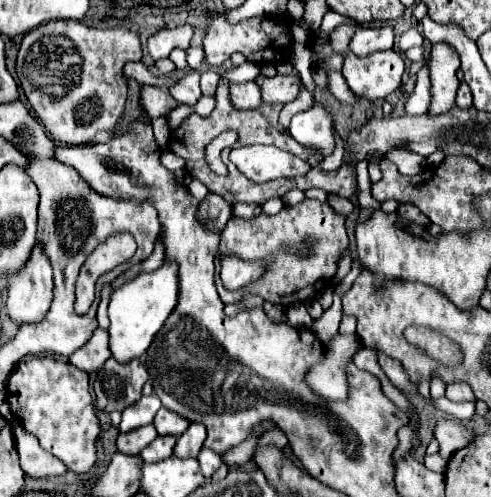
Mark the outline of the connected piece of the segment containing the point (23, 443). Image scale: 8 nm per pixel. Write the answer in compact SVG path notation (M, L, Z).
M15 424L13 434L15 434L17 452L21 458L21 468L27 476L31 476L31 478L53 478L53 476L63 476L67 472L65 464L61 464L61 460L57 460L53 454L45 452L39 446L37 438L33 434L25 432L25 428Z

